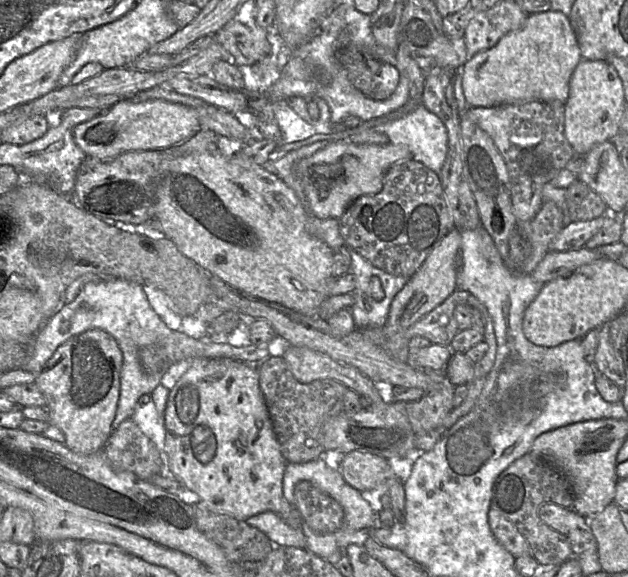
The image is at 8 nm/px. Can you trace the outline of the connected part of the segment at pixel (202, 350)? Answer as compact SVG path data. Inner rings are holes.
M106 278L85 284L71 302L59 307L35 334L30 342L29 352L19 368L38 374L62 343L90 329L100 329L110 334L123 356L119 398L111 425L112 430L133 415L139 397L151 394L160 385L163 375L173 363L192 361L196 358L229 358L259 364L270 355L268 344L235 347L225 343L226 337L196 340L184 333L170 330L151 307L142 285L122 279ZM148 345L157 345L166 353L165 365L159 374L147 374L140 365L138 351Z

